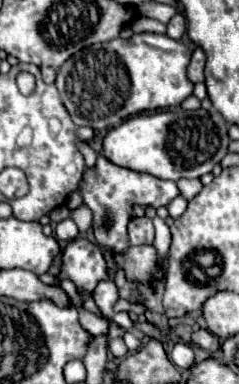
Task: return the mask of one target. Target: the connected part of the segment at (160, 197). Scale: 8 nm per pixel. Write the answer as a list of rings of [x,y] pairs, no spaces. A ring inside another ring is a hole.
[[[103,154],[97,156],[97,162],[93,168],[87,168],[79,184],[79,190],[83,196],[83,204],[93,212],[93,236],[97,244],[113,254],[125,254],[131,248],[129,236],[127,236],[127,224],[133,218],[133,206],[159,208],[159,206],[167,206],[175,196],[179,196],[175,182],[159,180],[149,174],[121,168],[109,162]]]

